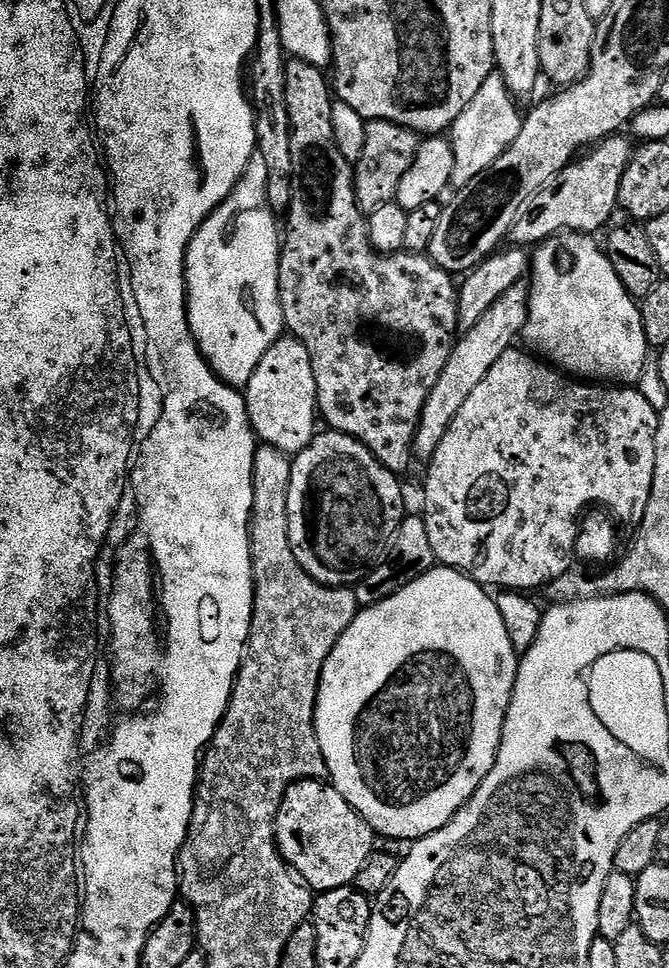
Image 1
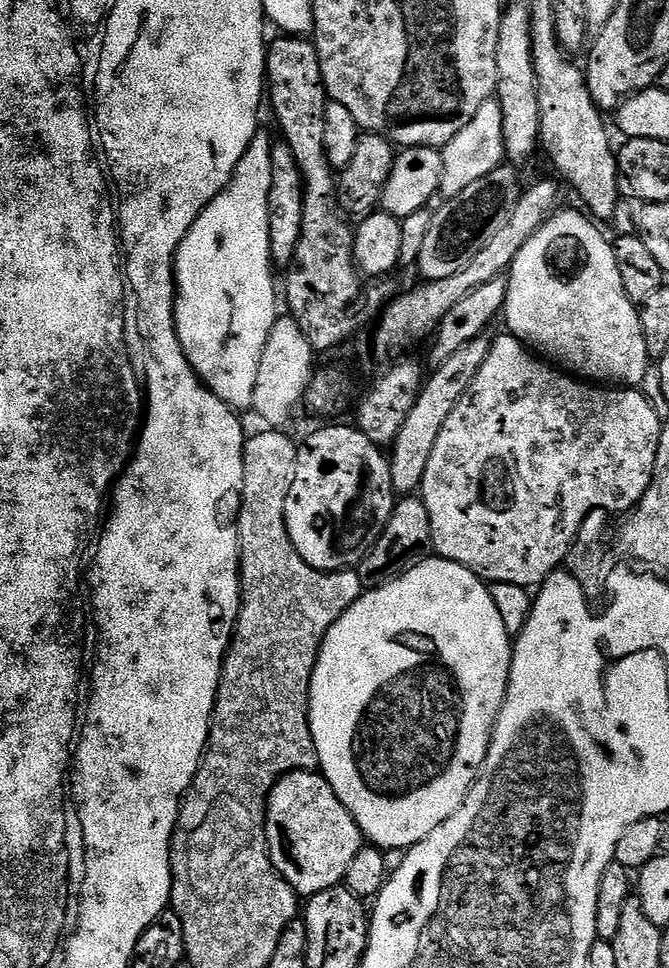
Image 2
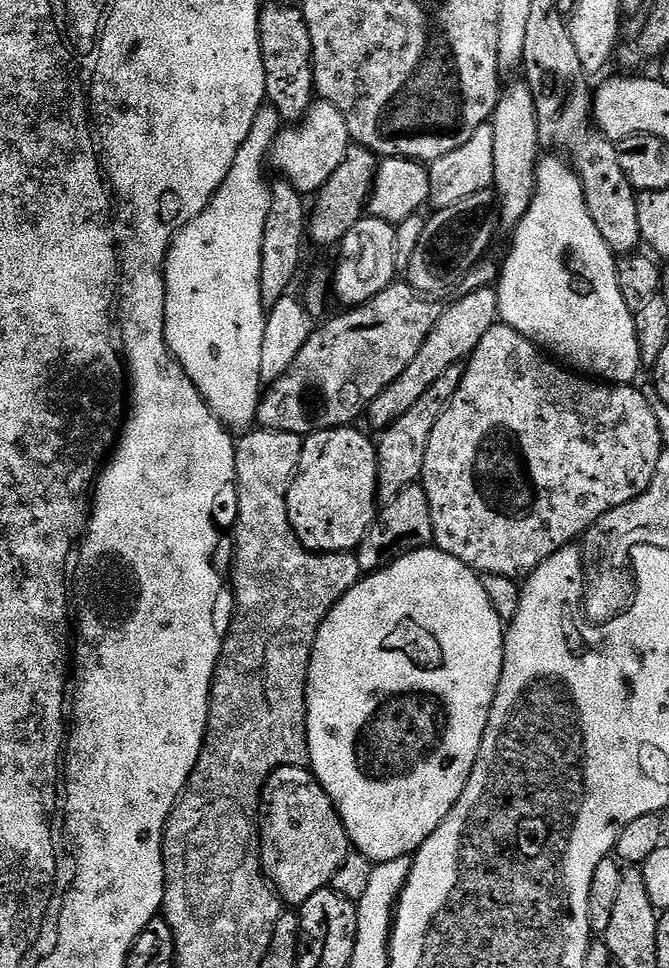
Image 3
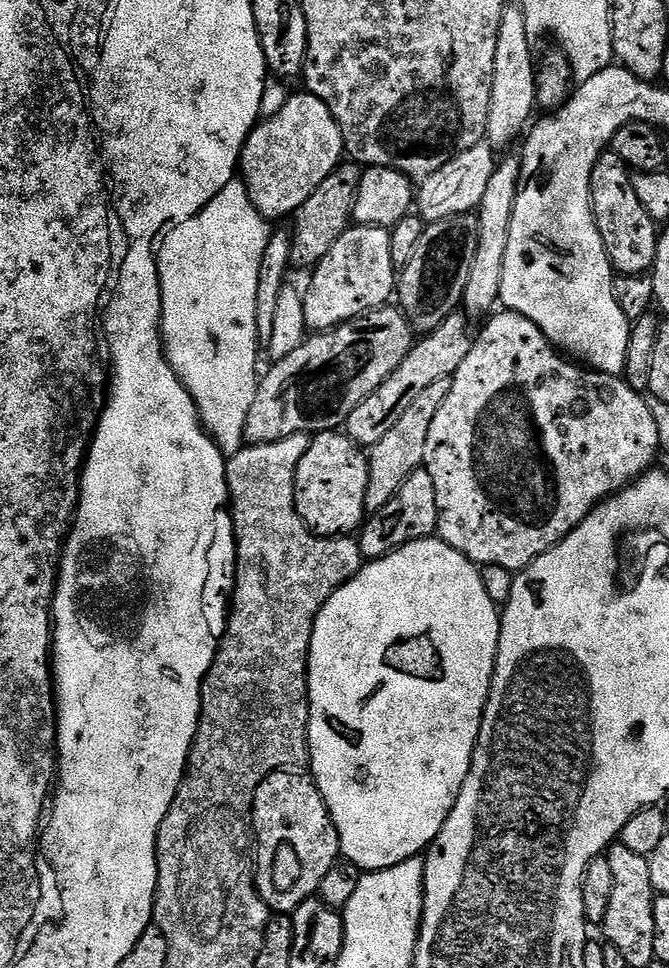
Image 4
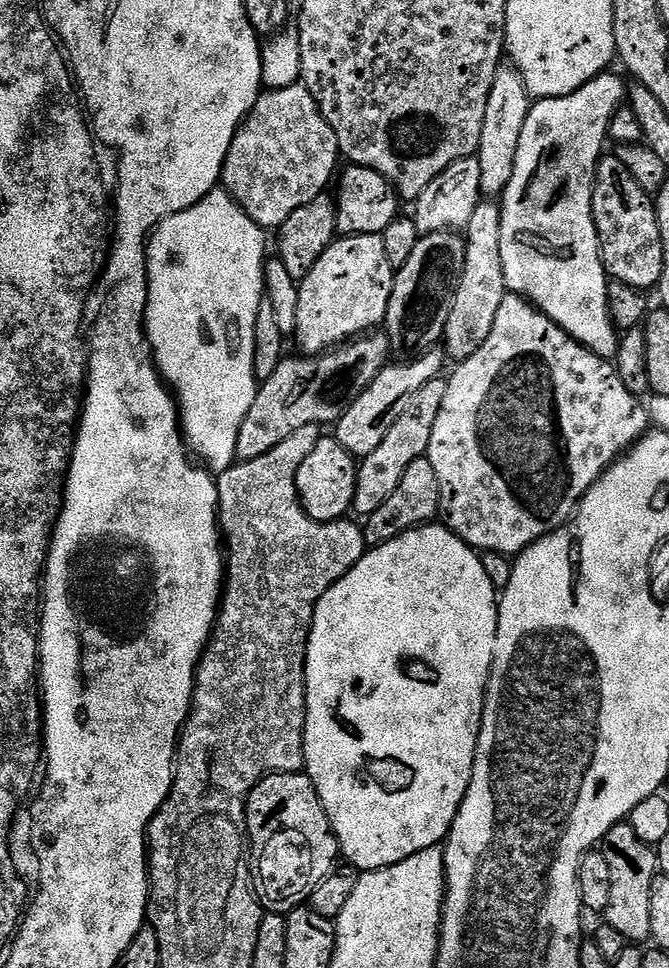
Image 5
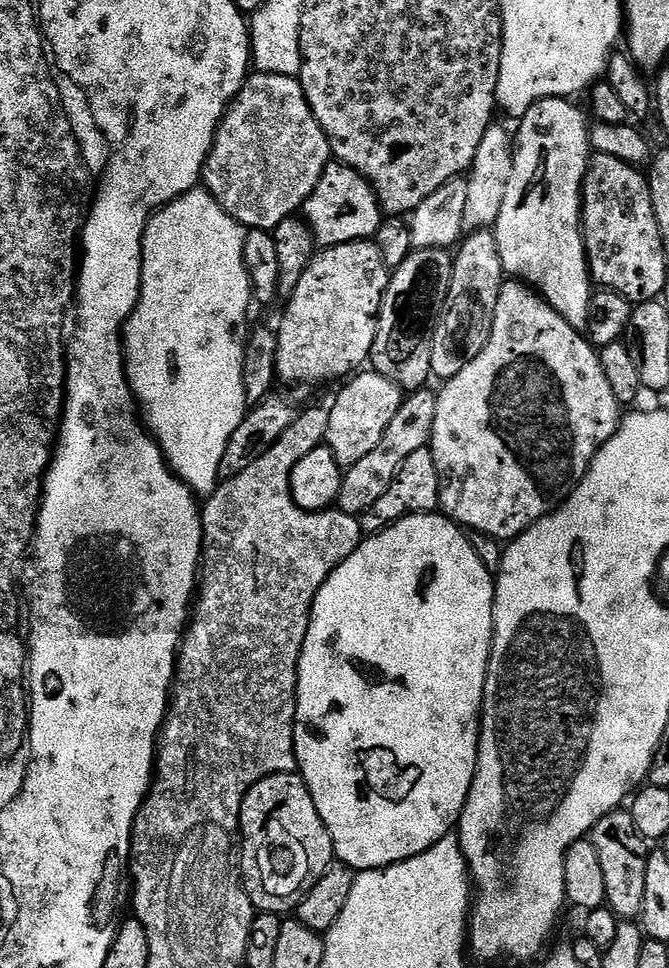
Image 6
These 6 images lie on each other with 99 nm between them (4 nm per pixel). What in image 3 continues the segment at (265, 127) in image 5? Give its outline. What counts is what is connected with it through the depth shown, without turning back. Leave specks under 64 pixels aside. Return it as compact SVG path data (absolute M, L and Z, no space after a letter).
M317 99L312 109L299 122L281 127L272 143L270 164L271 167L276 167L280 171L277 173L293 184L301 194L315 194L330 178L330 174L338 170L342 158L346 158L348 147L350 141L342 110L338 110L338 106L330 106L330 102Z

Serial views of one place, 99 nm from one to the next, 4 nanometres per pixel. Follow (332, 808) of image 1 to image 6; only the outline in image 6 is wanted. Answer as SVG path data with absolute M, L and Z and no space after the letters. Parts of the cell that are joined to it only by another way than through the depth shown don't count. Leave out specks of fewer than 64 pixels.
M299 771L267 776L250 789L240 811L240 840L242 841L242 847L238 852L240 874L246 894L257 912L288 914L299 908L302 898L310 894L314 882L318 882L318 878L322 878L322 874L326 874L326 870L334 862L332 839Z

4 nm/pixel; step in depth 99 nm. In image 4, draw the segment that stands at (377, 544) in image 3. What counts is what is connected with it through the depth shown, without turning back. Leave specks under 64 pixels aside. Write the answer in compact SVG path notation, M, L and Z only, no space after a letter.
M420 467L410 474L410 478L406 478L406 482L402 482L402 486L398 486L398 494L394 494L382 510L371 513L365 519L358 532L360 553L365 561L380 560L410 542L435 537L437 522L438 498L434 495L434 480L426 469Z

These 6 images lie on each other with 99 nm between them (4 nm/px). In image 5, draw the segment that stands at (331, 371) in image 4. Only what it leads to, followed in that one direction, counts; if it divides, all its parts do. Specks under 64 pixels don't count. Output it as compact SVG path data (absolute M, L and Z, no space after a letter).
M364 334L321 355L300 359L304 360L285 358L278 370L257 387L254 406L250 406L250 414L246 414L242 430L238 430L237 461L253 460L266 454L266 450L274 450L278 442L286 442L286 438L290 438L294 430L302 430L302 426L335 425L354 398L358 398L389 363L388 337Z

